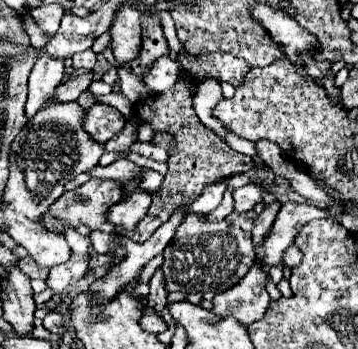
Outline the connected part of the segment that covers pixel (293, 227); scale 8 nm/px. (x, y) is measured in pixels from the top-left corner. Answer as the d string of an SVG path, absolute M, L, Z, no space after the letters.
M285 203L277 213L273 229L255 247L257 261L263 269L283 263L283 251L295 243L295 235L313 219L329 217L327 207L317 207L313 203Z

